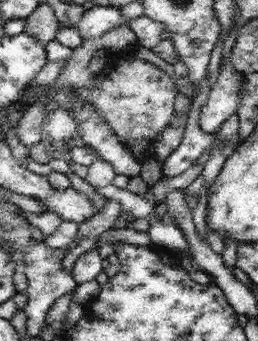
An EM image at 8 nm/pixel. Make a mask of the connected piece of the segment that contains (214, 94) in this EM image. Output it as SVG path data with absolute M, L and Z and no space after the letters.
M220 69L220 77L210 92L207 102L199 108L198 124L207 133L215 133L221 124L237 112L239 96L235 92L236 81L242 74L232 76L225 69Z

